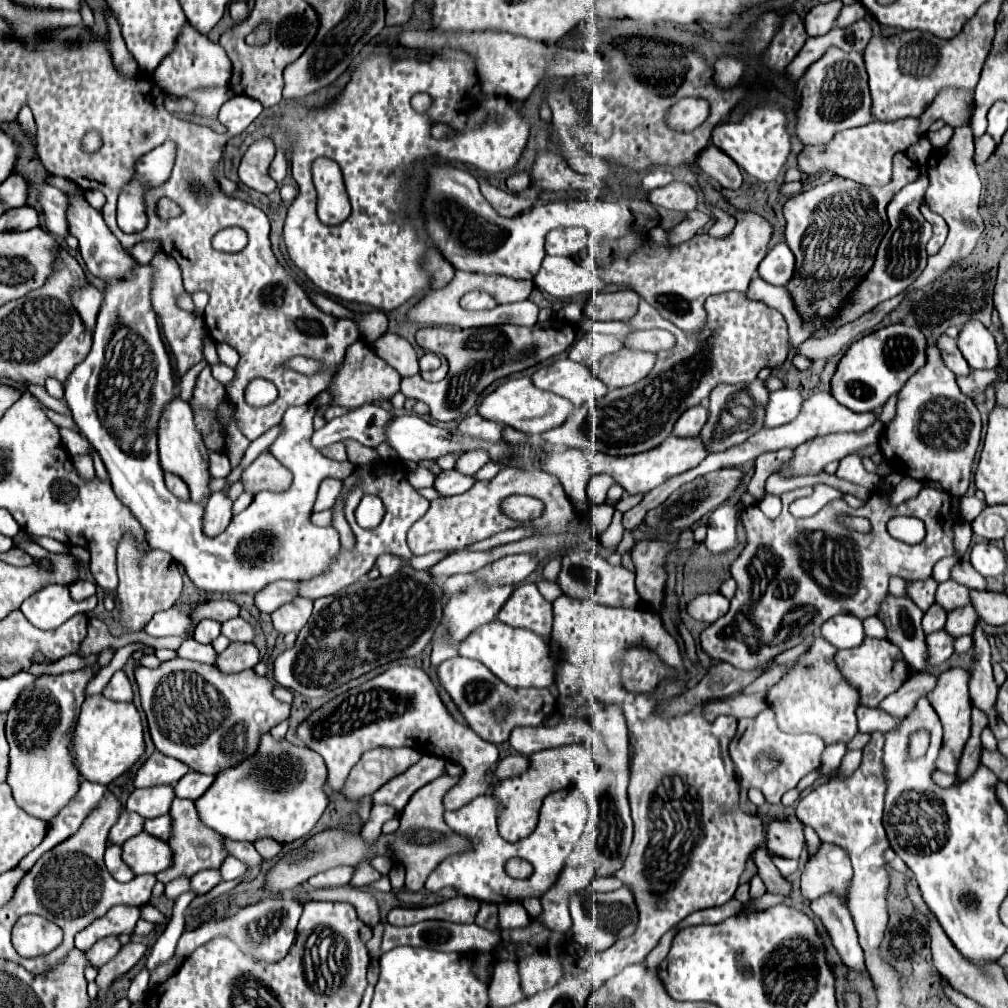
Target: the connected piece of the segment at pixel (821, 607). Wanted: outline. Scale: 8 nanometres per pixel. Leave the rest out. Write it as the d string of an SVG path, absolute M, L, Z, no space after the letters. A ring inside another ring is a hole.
M924 486L918 496L896 507L890 506L888 492L874 491L860 510L852 510L844 500L834 500L812 518L794 518L788 506L810 492L812 488L784 492L780 496L784 504L782 514L774 520L764 516L758 506L742 510L748 542L730 568L738 590L730 600L728 614L700 634L700 644L708 656L740 670L764 670L772 658L802 642L836 614L854 612L862 620L876 616L880 602L888 596L890 576L902 576L910 582L924 580L930 578L932 566L938 560L956 554L952 532L956 514L952 512L952 496L946 490ZM842 512L862 514L872 522L872 532L850 534L842 526L836 526L834 516ZM908 514L914 514L926 524L926 538L916 546L898 542L886 528L890 518ZM948 514L950 532L944 532L944 518Z

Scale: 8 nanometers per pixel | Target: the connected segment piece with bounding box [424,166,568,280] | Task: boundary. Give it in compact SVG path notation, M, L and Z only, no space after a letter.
M434 166L428 176L424 212L430 238L454 268L534 280L542 264L542 236L568 224L562 206L562 202L550 202L532 208L528 214L502 218L486 198L482 198L478 180L472 174L452 166Z

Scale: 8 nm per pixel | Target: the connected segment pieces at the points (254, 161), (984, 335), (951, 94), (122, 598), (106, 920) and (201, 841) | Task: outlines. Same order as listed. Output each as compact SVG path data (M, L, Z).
M270 138L254 142L246 150L246 154L242 156L242 162L240 162L240 168L238 168L240 182L246 184L248 188L258 190L258 192L272 194L278 186L268 176L268 166L270 166L274 154L276 154L276 150L274 150L274 142Z
M970 320L962 328L958 336L958 348L972 370L994 370L1000 366L996 340L978 320Z
M944 88L934 102L926 108L922 114L922 124L918 130L918 136L926 134L932 122L944 120L948 126L966 126L972 116L972 104L974 104L974 94L964 88Z
M124 534L118 544L118 578L116 602L120 606L120 622L126 632L142 632L150 618L176 604L182 594L182 572L176 560L162 550L142 550L132 534Z
M116 906L116 908L112 908L106 916L98 918L98 920L92 922L88 928L84 928L82 932L78 932L74 944L76 944L78 950L86 952L86 950L90 950L100 938L120 936L120 934L132 936L138 918L140 918L140 908L134 908L134 906Z
M176 798L172 802L172 810L170 810L170 816L172 816L172 838L168 840L172 852L174 852L174 862L168 870L160 872L156 878L162 882L162 884L168 884L180 876L186 876L186 878L192 878L194 874L198 874L200 870L218 870L222 866L222 862L230 856L226 846L224 846L224 836L222 834L216 834L216 830L204 826L200 822L200 816L196 814L196 806L194 802L188 802L188 800L182 800L182 798Z

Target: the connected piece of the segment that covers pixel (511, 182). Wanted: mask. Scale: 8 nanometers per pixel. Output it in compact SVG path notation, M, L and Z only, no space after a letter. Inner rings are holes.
M512 174L508 180L506 180L506 186L512 190L512 192L522 192L530 186L530 176L528 174Z

